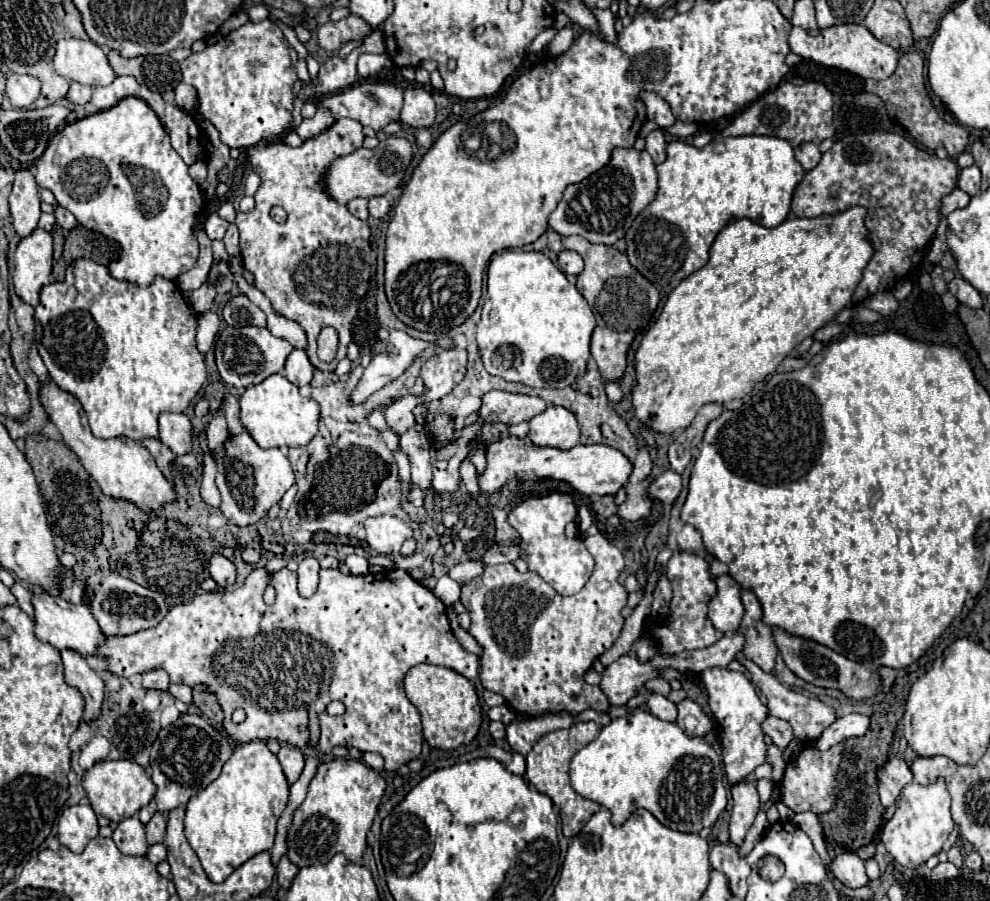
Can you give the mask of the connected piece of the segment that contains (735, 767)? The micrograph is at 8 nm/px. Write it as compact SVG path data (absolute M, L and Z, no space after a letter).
M711 667L701 673L701 681L705 683L713 717L721 725L719 737L721 737L721 747L723 747L723 763L725 763L727 781L729 785L735 785L741 779L745 779L749 773L753 773L757 765L765 763L767 745L763 743L761 721L767 717L767 707L761 705L757 691L753 683L745 677L745 673Z

